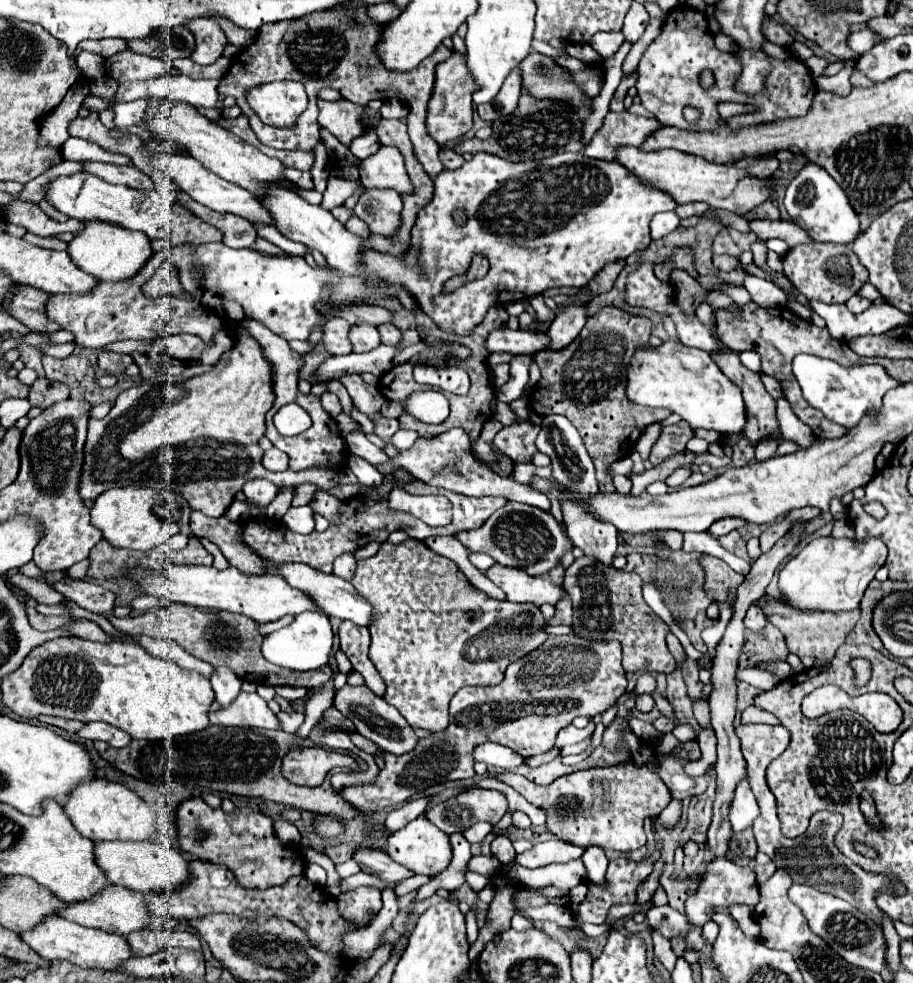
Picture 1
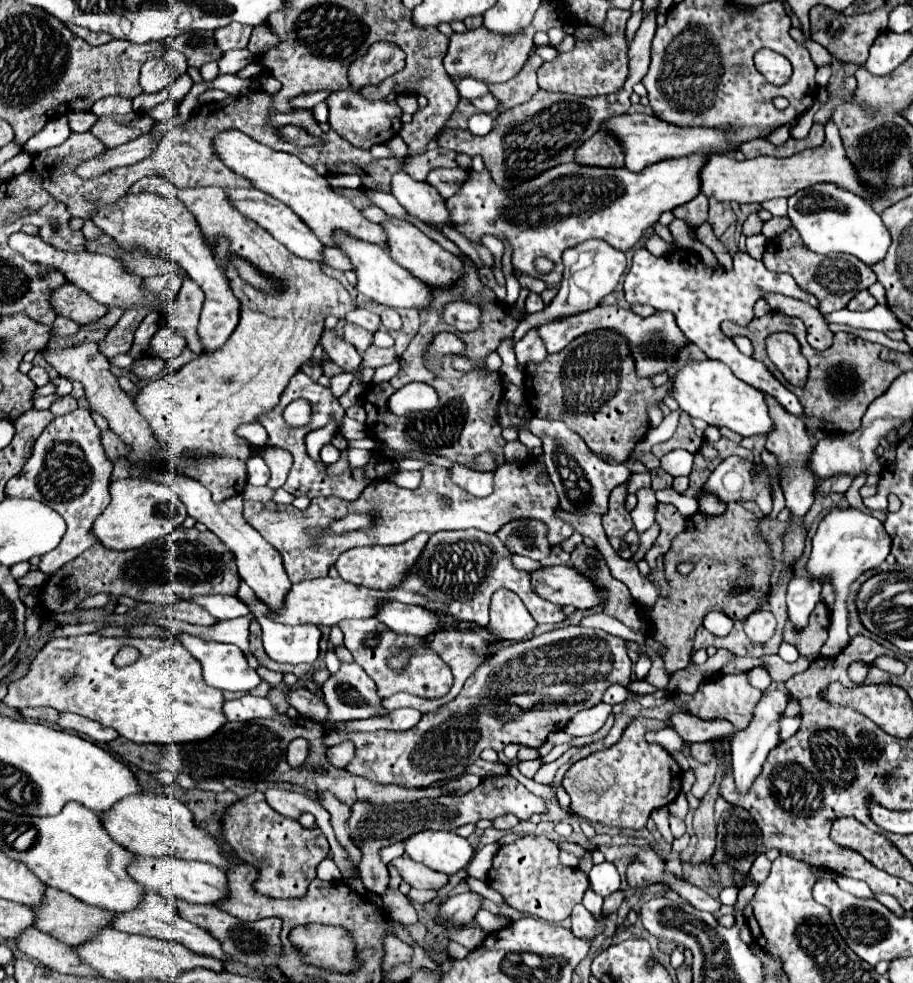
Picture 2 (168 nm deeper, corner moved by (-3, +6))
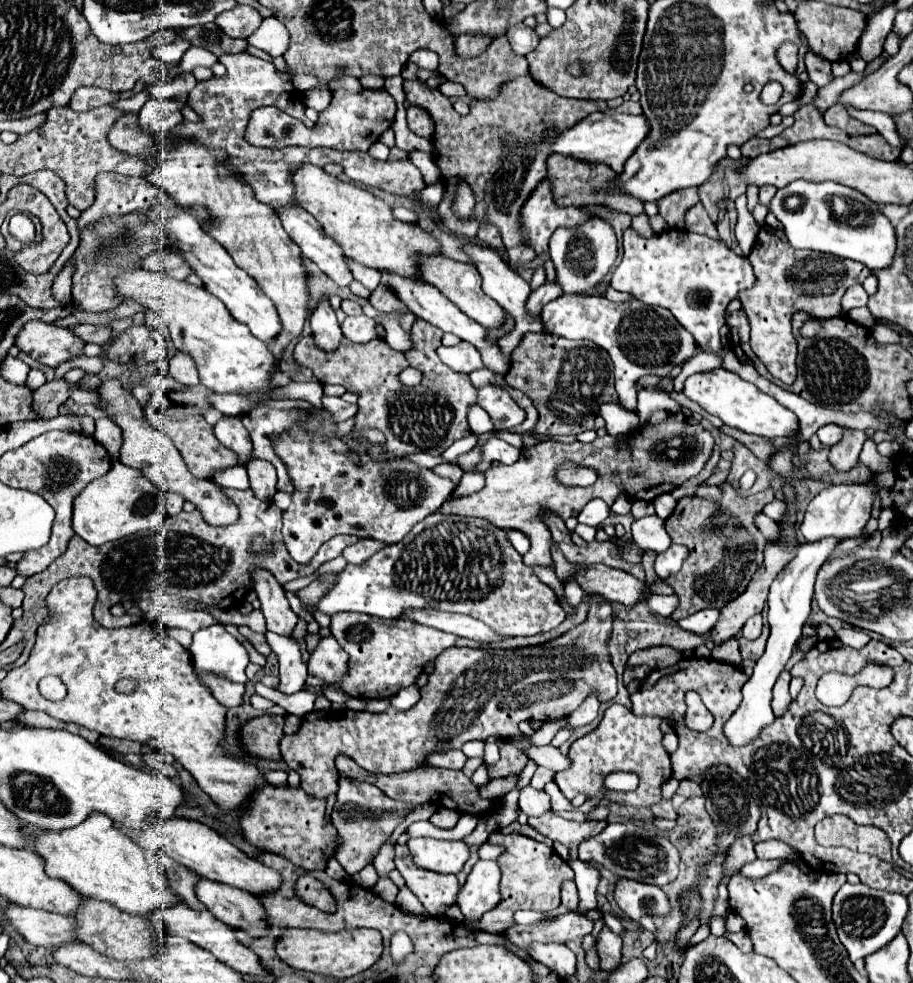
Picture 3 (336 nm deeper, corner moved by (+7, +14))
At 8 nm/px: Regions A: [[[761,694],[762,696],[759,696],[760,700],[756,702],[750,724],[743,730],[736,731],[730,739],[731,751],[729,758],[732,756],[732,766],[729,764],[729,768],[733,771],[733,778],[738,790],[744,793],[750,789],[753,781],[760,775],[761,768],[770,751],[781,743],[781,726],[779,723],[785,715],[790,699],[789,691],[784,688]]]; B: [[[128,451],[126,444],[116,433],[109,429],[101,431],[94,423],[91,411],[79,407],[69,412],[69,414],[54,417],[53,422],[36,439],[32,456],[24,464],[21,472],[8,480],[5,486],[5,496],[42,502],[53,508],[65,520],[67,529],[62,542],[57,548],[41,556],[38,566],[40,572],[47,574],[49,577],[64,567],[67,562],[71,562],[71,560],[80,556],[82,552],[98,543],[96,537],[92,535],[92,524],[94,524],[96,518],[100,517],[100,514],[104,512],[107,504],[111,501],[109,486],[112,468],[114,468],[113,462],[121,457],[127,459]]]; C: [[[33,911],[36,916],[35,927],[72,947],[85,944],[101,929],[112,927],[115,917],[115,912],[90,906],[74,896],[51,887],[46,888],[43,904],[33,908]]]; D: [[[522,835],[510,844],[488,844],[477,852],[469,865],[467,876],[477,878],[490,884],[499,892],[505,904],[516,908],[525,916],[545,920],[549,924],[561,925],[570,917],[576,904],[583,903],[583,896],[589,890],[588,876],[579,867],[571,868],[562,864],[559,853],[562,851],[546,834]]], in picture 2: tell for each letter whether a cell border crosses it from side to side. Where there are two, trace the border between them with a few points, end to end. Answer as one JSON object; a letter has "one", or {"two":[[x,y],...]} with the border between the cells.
{"A":"one","B":{"two":[[101,431],[100,440],[103,450],[113,461]]},"C":"one","D":{"two":[[500,845],[492,858],[492,865],[487,874],[487,879]]}}

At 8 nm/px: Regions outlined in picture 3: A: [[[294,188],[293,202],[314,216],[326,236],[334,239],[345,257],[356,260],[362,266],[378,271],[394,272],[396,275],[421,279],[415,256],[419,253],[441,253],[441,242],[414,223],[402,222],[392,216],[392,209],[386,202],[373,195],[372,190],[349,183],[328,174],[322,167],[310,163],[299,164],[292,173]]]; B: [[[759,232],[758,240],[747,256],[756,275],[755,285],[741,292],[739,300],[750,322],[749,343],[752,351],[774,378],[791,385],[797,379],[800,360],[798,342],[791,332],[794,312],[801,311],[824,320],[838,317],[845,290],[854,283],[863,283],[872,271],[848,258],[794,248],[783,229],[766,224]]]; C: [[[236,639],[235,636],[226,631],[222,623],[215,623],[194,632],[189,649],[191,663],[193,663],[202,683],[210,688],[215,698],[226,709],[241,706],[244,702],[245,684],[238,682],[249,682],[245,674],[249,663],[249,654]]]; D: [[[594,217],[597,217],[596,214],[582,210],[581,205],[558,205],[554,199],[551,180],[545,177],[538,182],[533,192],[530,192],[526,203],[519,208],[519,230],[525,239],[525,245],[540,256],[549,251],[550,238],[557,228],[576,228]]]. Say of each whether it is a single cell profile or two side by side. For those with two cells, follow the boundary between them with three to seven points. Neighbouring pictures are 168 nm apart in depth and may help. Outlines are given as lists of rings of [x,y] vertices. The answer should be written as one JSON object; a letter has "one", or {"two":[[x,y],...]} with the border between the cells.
{"A":"one","B":"one","C":{"two":[[197,671],[206,671],[237,683]]},"D":"one"}

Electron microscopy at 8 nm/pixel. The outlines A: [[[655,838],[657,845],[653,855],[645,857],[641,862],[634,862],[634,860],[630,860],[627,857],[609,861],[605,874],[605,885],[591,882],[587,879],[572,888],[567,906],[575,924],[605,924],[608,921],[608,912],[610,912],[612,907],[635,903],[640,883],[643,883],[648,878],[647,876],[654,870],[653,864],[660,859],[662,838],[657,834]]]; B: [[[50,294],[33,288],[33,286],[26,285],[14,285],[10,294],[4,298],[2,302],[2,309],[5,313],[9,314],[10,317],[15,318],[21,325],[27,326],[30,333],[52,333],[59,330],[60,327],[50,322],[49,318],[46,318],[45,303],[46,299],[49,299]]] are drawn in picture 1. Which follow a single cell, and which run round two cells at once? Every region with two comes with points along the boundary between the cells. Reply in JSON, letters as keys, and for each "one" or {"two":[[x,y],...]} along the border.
{"A":"one","B":"one"}

